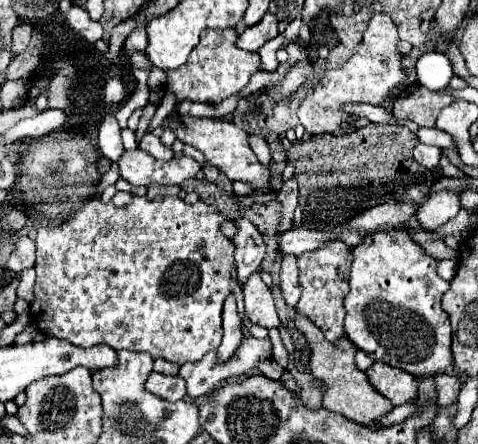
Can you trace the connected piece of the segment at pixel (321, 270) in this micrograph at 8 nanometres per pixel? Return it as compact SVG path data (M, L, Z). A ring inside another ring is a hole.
M326 241L322 247L308 251L308 253L302 253L298 257L302 297L296 305L296 311L306 315L316 327L320 327L330 343L336 343L346 337L344 297L348 295L350 265L352 265L352 251L348 249L348 245L344 245L340 241Z

